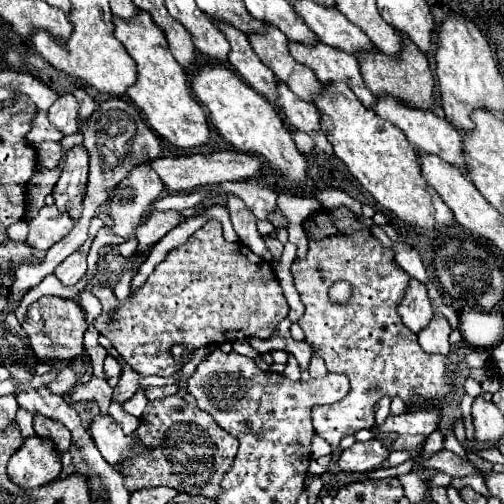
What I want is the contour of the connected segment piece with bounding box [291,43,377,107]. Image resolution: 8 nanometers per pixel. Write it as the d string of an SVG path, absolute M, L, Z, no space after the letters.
M291 43L291 55L309 69L313 69L323 85L331 85L333 81L345 81L365 107L373 107L377 103L377 97L363 83L359 61L355 55L337 51L325 43L317 43L315 47Z

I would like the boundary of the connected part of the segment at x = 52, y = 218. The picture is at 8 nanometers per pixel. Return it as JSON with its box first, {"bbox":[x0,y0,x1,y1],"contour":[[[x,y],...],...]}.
{"bbox":[27,207,73,251],"contour":[[[55,207],[41,209],[41,213],[29,223],[27,245],[47,251],[57,241],[61,241],[73,229],[73,221],[69,215],[61,215]]]}

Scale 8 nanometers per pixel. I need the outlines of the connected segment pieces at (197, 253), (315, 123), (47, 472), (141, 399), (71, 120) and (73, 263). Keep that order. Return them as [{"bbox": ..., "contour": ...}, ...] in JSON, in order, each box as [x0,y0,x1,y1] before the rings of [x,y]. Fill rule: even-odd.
[{"bbox":[93,219,289,377],"contour":[[[209,219],[201,229],[197,229],[187,243],[181,247],[175,247],[167,253],[167,257],[155,267],[155,271],[149,275],[149,279],[143,283],[143,287],[129,297],[123,305],[117,303],[111,287],[93,287],[95,297],[99,297],[103,305],[103,313],[95,319],[95,329],[103,333],[117,349],[117,353],[141,375],[161,375],[171,377],[181,369],[181,363],[173,361],[169,355],[171,345],[181,343],[187,349],[195,351],[205,345],[221,345],[225,341],[233,343],[237,339],[269,339],[279,325],[281,319],[287,317],[289,305],[283,297],[283,291],[277,283],[277,277],[271,269],[269,261],[263,261],[261,257],[253,255],[245,245],[241,243],[227,243],[221,233],[221,223],[215,219]],[[117,309],[117,321],[113,325],[105,325],[105,317]]]},{"bbox":[279,83,335,157],"contour":[[[279,83],[279,105],[281,105],[287,121],[295,129],[313,137],[317,149],[321,149],[329,157],[335,155],[331,149],[331,143],[327,141],[325,133],[321,131],[321,117],[319,117],[319,111],[313,103],[301,101],[285,83]]]},{"bbox":[7,439,61,487],"contour":[[[25,439],[25,443],[13,453],[7,465],[9,479],[23,487],[41,487],[53,481],[61,473],[61,457],[45,443],[45,439]]]},{"bbox":[123,389,147,417],"contour":[[[139,389],[131,399],[127,399],[125,403],[123,403],[123,409],[127,411],[127,413],[131,413],[131,415],[135,415],[135,417],[141,417],[141,413],[143,413],[143,409],[145,409],[145,405],[147,405],[147,399],[145,399],[145,393]]]},{"bbox":[49,93,79,135],"contour":[[[69,93],[59,97],[51,107],[49,107],[49,121],[53,123],[53,127],[57,127],[63,135],[75,135],[79,131],[77,125],[77,111],[79,111],[79,103],[77,99]]]},{"bbox":[53,253,87,287],"contour":[[[73,253],[69,255],[65,261],[61,261],[57,265],[57,269],[53,271],[53,275],[65,285],[65,287],[73,287],[87,271],[87,255],[83,253]]]}]

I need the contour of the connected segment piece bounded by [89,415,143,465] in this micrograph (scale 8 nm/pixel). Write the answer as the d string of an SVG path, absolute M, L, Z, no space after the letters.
M95 415L89 423L89 431L93 435L95 445L99 447L105 461L111 465L119 465L121 459L127 457L129 449L133 447L137 453L143 453L143 445L135 441L135 437L123 435L119 423L111 415Z

